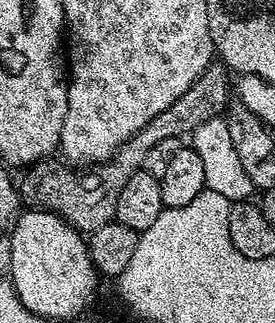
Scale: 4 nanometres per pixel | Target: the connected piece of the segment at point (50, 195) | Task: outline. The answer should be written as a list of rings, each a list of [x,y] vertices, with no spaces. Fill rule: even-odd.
[[[223,63],[209,64],[208,69],[190,86],[190,90],[186,90],[186,94],[182,94],[182,98],[174,102],[174,106],[166,106],[166,110],[162,110],[158,118],[152,118],[142,130],[138,130],[138,134],[134,134],[134,138],[118,148],[116,155],[103,164],[89,167],[88,176],[79,176],[75,167],[56,158],[39,160],[21,175],[25,175],[21,180],[19,177],[21,201],[29,209],[61,216],[81,234],[91,234],[98,230],[98,226],[106,226],[106,222],[116,219],[118,194],[122,194],[122,186],[126,186],[133,174],[143,169],[146,154],[153,146],[158,146],[162,138],[191,137],[192,132],[202,126],[202,122],[210,122],[210,118],[221,115],[229,107],[230,84],[224,81],[227,76],[230,76],[230,72]]]

